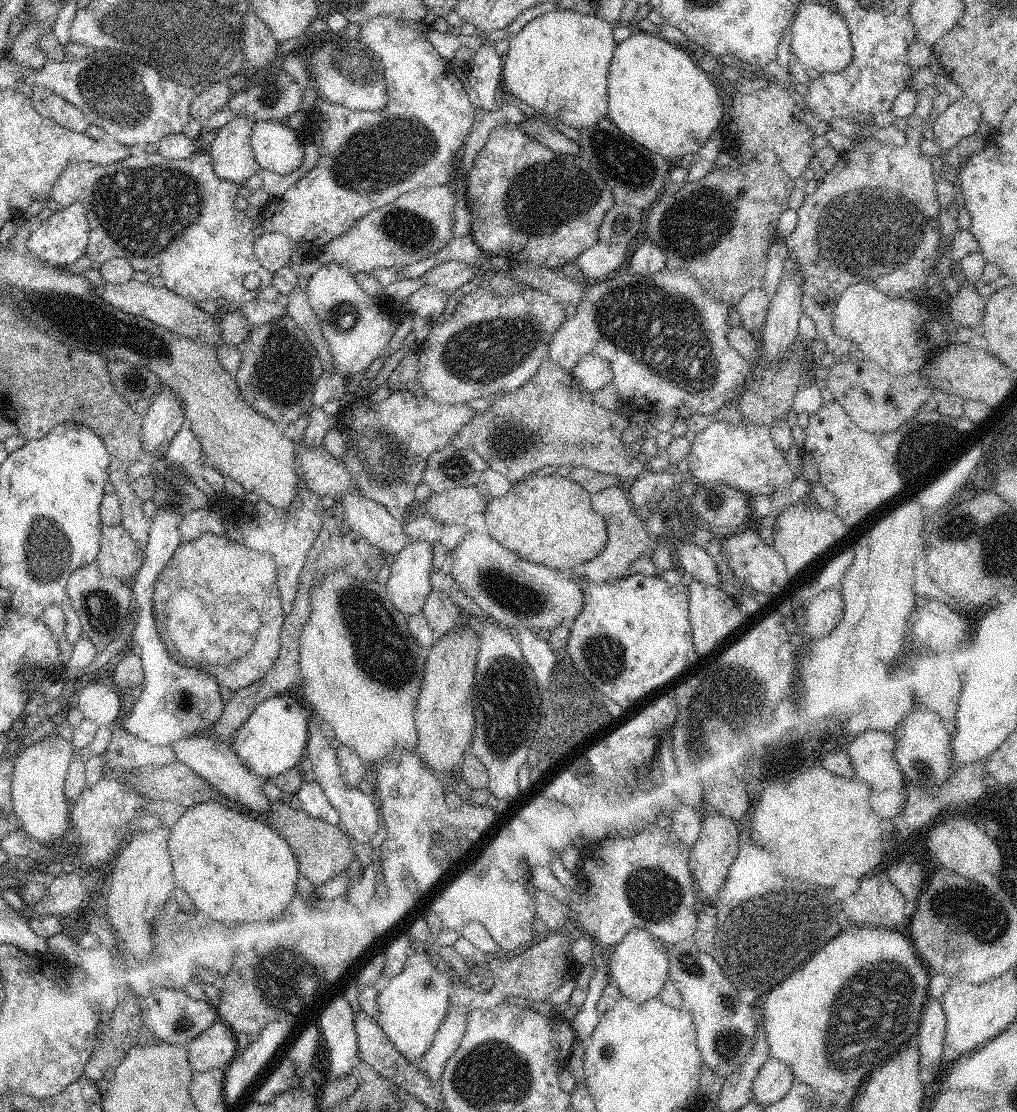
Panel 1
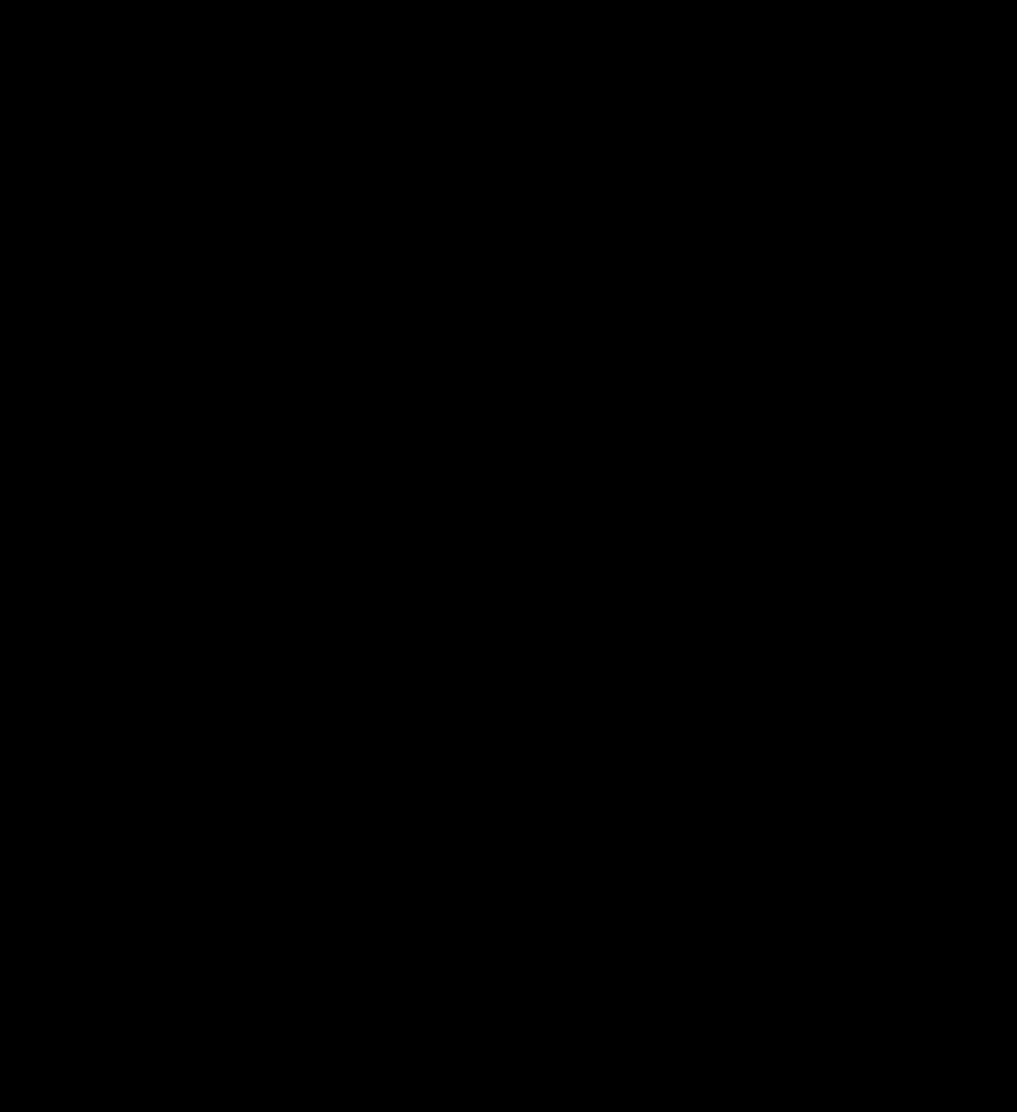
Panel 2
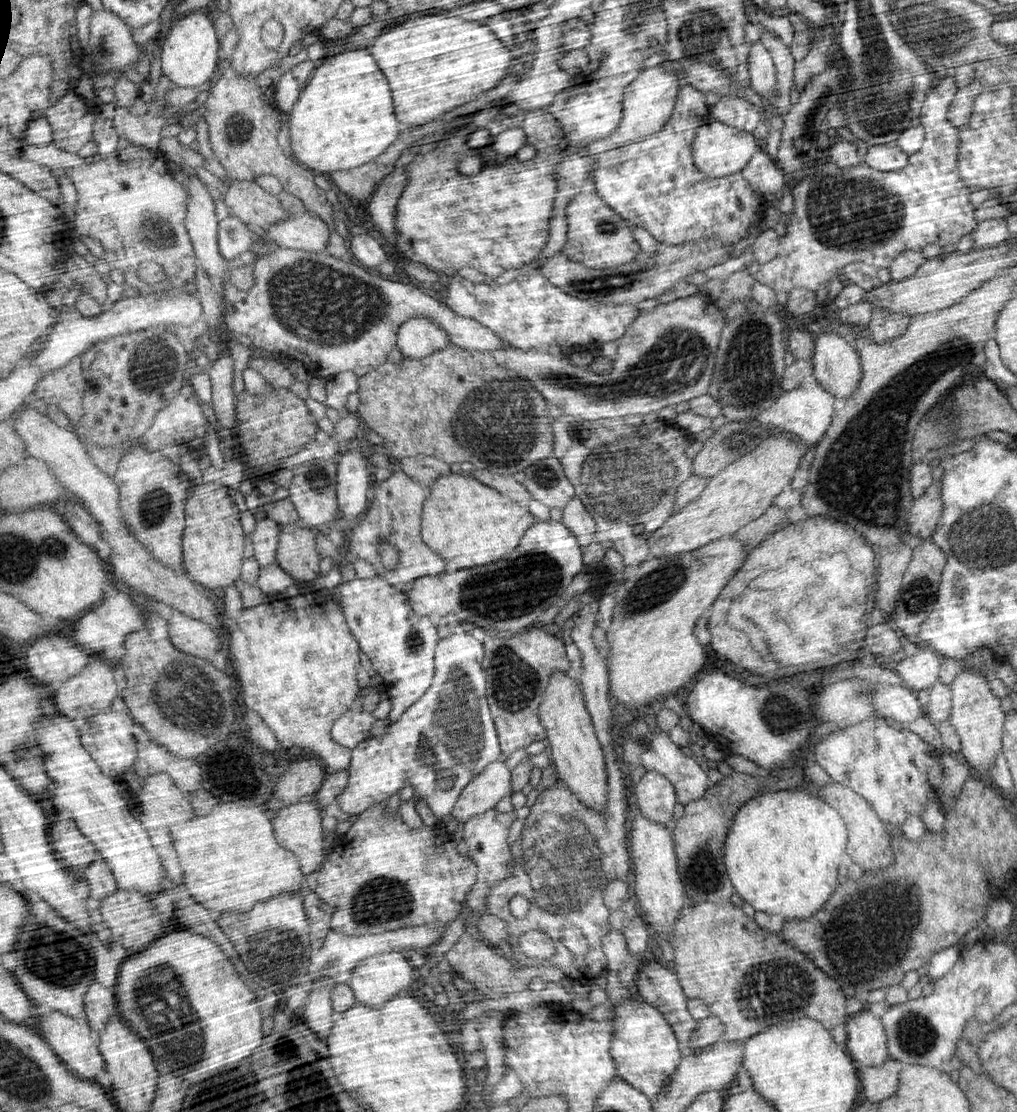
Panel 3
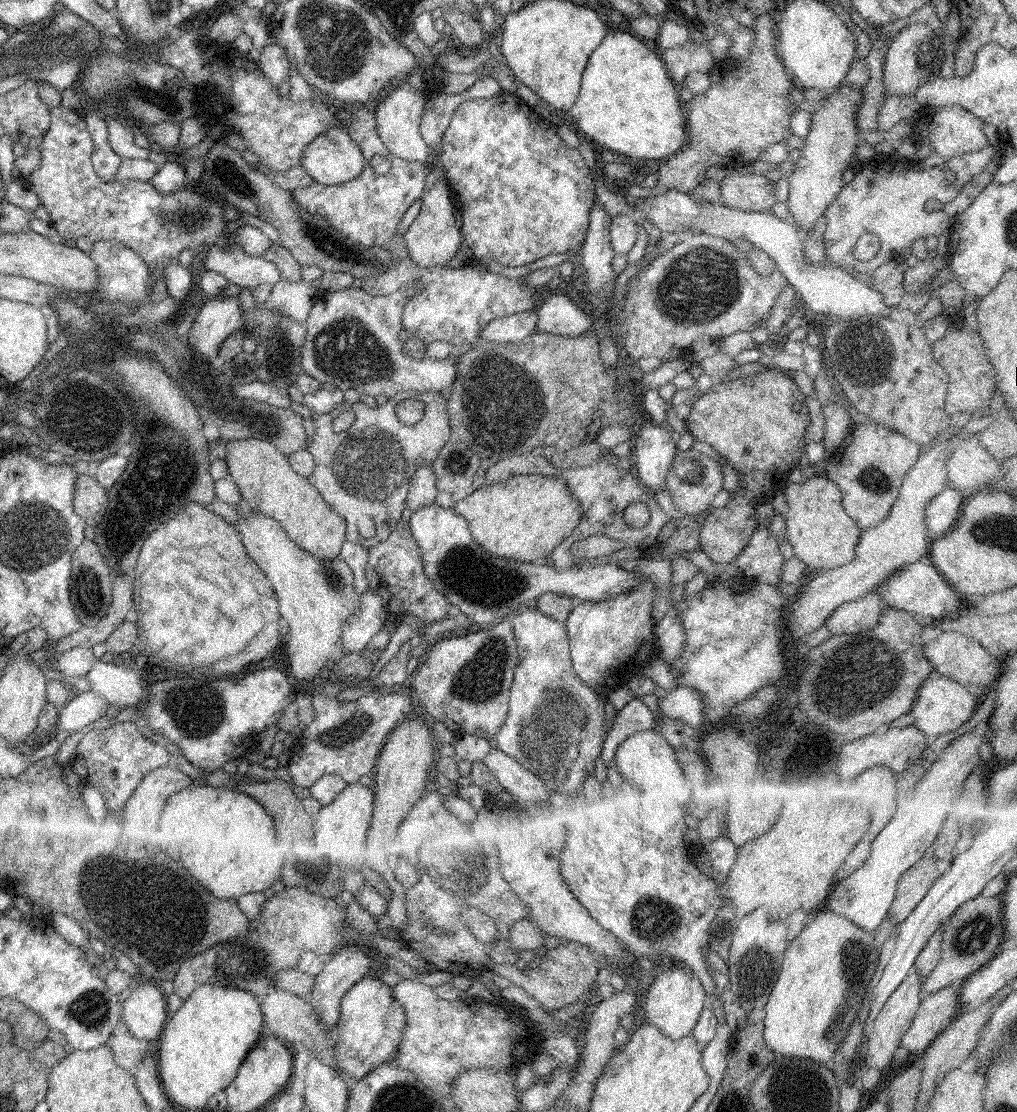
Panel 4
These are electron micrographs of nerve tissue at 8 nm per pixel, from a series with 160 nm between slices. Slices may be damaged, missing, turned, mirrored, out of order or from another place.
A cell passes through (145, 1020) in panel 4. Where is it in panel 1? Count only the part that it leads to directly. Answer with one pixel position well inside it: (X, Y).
(215, 1049)

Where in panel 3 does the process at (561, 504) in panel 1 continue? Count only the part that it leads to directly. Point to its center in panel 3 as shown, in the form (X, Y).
(467, 523)

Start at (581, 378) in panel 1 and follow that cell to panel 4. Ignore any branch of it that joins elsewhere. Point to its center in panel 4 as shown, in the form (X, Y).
(559, 315)

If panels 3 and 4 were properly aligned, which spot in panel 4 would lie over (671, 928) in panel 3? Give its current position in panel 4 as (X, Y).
(345, 904)

